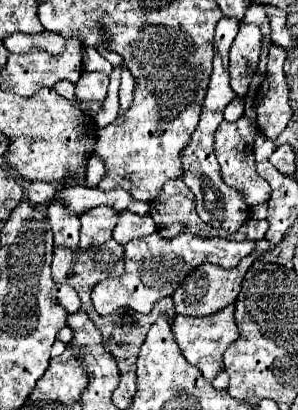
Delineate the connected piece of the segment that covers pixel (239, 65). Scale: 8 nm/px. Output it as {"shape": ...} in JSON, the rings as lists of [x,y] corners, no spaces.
{"shape":[[[241,23],[235,42],[229,52],[229,72],[231,72],[231,88],[237,96],[245,96],[255,76],[257,62],[261,50],[261,30],[255,24]]]}

